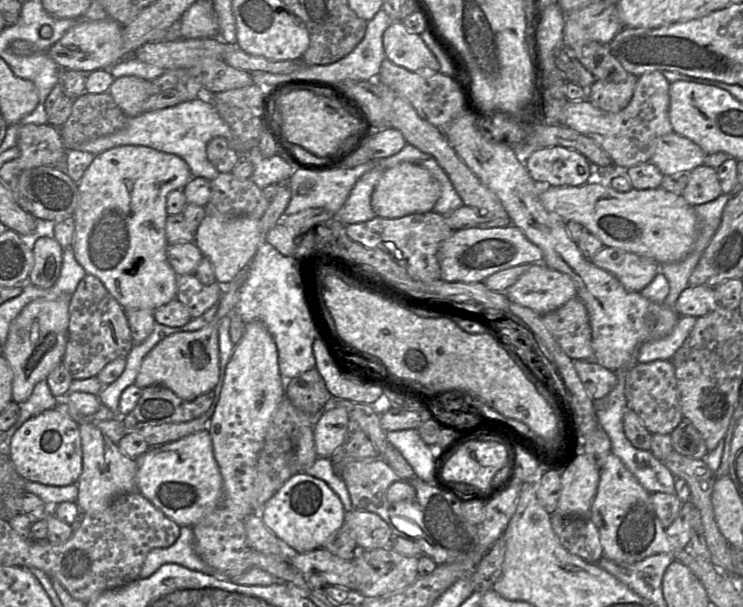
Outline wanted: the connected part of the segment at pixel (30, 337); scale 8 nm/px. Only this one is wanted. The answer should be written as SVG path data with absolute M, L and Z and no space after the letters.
M69 295L55 300L36 299L26 305L11 323L2 356L13 372L12 400L17 404L25 402L35 385L62 363L68 342L70 301Z

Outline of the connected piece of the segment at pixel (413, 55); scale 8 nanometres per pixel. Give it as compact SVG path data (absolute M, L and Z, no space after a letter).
M394 21L383 34L385 58L393 64L422 76L433 76L440 65L420 35L410 32L402 22Z

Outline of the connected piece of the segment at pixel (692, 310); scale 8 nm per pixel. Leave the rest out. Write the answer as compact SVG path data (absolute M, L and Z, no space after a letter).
M689 285L680 293L675 302L674 309L677 314L697 318L714 311L719 306L714 287Z

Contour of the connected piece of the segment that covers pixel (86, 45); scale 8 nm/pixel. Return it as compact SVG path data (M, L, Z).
M111 18L98 21L80 19L49 49L48 56L62 70L74 70L85 74L95 70L109 70L124 59L122 26Z

